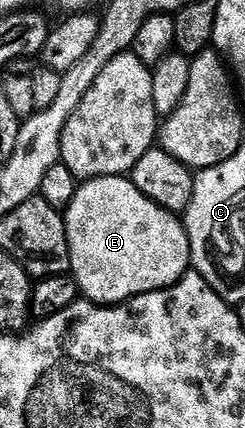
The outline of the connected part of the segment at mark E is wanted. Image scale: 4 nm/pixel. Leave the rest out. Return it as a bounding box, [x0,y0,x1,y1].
[64,176,190,306]

